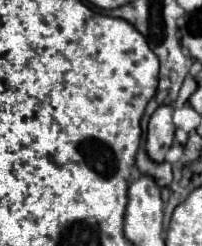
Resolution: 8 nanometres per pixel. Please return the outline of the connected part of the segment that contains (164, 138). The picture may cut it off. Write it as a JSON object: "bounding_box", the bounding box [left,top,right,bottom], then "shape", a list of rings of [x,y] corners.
{"bounding_box":[145,106,175,162],"shape":[[[157,106],[157,110],[149,118],[145,148],[155,162],[165,160],[165,154],[175,140],[175,124],[171,116],[173,116],[173,106]]]}

